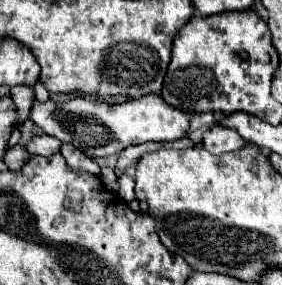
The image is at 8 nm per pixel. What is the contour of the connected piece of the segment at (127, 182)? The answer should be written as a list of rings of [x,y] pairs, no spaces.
[[[123,173],[121,177],[118,177],[118,183],[119,191],[117,191],[117,195],[119,195],[123,201],[131,203],[131,201],[135,199],[135,183],[133,183],[133,179],[131,179],[127,173]]]

